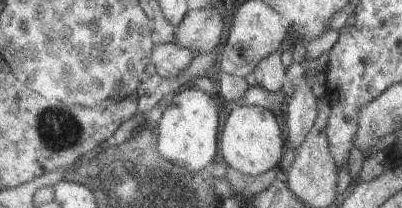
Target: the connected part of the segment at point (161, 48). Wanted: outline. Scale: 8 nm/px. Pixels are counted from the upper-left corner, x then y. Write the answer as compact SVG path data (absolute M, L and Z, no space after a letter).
M172 42L155 45L151 50L151 63L155 66L155 74L162 78L175 78L183 73L193 60L188 49Z

